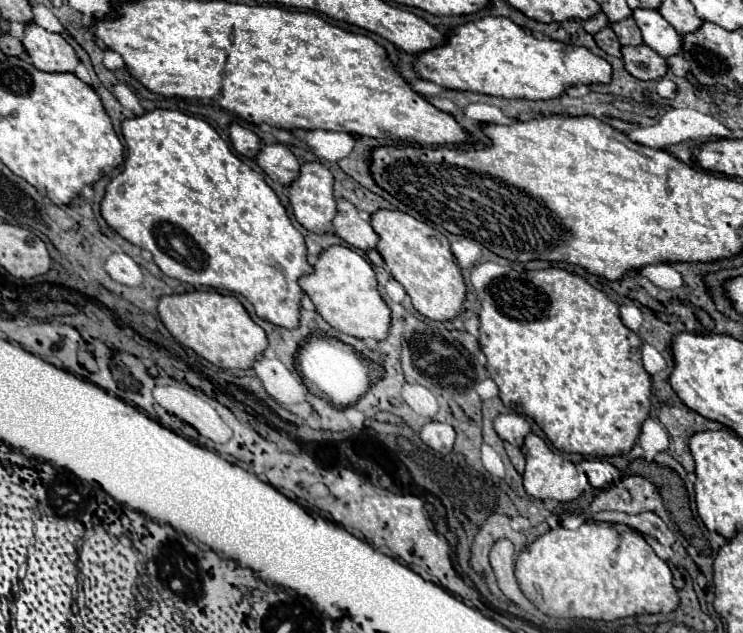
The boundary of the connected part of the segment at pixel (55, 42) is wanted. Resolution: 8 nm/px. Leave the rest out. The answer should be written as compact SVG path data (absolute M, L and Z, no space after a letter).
M36 23L24 27L22 45L36 69L46 73L74 73L78 57L62 35L48 33Z

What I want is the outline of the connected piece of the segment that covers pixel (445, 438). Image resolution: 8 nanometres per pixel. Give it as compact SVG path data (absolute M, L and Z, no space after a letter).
M430 421L426 423L422 429L420 429L420 439L432 447L434 451L446 455L452 451L454 447L454 439L456 439L456 433L452 429L452 425L448 423L438 423L438 421Z

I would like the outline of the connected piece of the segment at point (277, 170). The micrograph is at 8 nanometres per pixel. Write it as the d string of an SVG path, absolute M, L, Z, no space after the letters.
M282 143L264 145L262 151L256 157L256 163L260 169L276 183L282 183L288 187L300 173L300 161L296 155Z

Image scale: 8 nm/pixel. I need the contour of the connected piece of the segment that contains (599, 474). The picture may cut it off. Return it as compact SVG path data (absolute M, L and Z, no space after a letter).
M584 459L580 463L580 467L584 469L588 481L592 487L596 489L604 489L612 483L612 465L608 461L602 461L602 459Z

